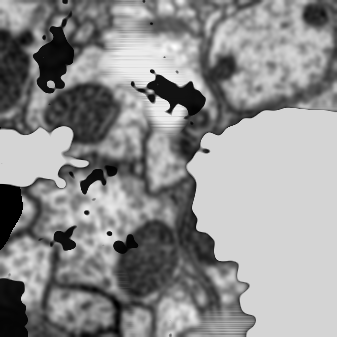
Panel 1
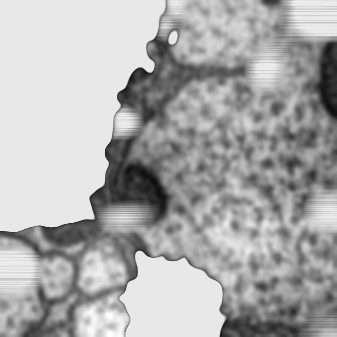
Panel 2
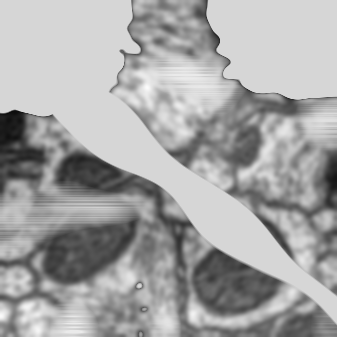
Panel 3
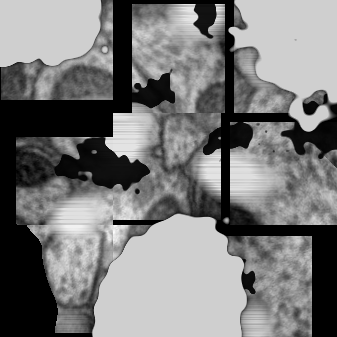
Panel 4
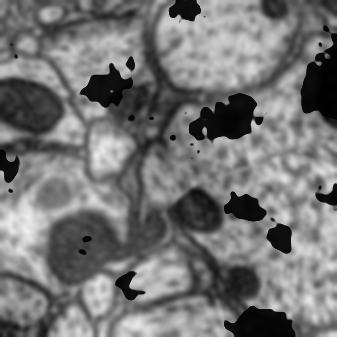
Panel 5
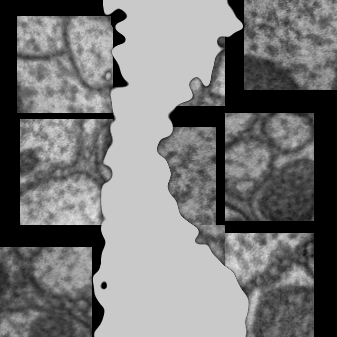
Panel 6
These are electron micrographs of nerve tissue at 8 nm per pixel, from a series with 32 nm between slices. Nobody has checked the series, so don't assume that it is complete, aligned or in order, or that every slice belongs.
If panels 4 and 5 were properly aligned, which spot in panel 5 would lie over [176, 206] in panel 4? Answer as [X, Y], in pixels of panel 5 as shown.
[107, 222]

